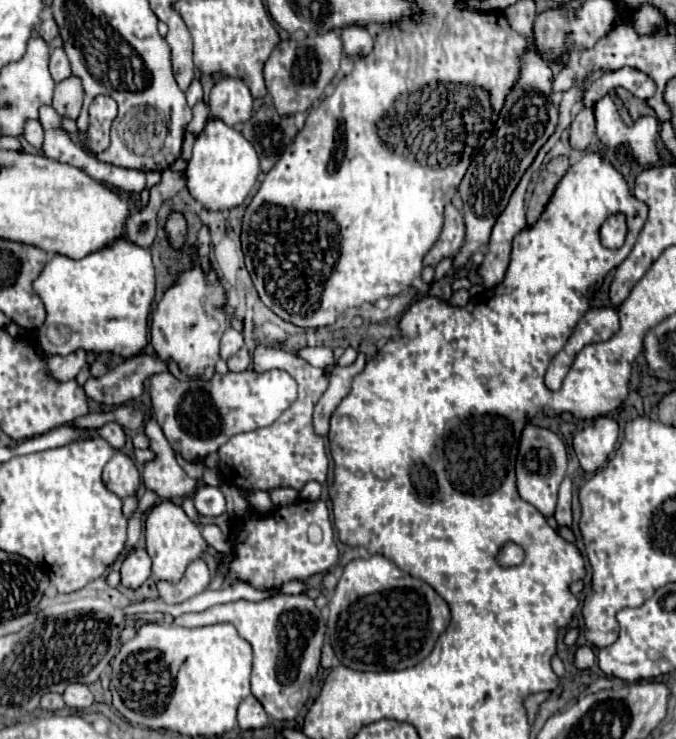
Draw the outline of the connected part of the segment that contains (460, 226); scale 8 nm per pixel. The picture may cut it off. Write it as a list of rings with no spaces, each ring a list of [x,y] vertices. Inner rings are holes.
[[[448,204],[446,212],[444,212],[442,234],[440,234],[438,242],[430,248],[430,252],[424,256],[424,264],[436,266],[440,260],[456,254],[460,250],[460,246],[464,244],[464,236],[466,236],[464,216],[452,204]]]

